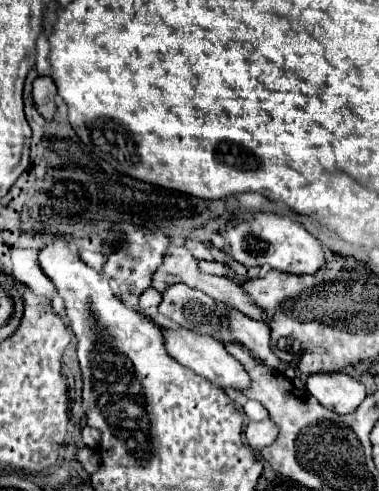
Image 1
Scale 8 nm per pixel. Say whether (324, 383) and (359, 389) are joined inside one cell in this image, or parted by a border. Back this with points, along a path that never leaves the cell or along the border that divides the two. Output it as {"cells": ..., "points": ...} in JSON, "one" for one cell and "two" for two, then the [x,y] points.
{"cells":"one","points":[[342,384]]}

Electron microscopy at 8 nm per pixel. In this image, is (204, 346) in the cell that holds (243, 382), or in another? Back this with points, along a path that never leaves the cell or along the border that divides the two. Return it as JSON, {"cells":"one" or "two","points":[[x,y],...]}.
{"cells":"one","points":[[220,367]]}

